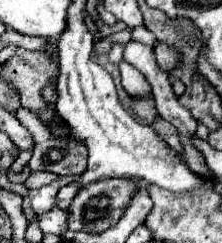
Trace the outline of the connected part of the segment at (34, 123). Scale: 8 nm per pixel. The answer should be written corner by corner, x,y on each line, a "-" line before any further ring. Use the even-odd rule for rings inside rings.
29,109
17,111
21,125
33,135
33,157
29,167
33,171
49,171
55,175
81,175
87,169
87,147
73,137
55,137
43,127
39,117

